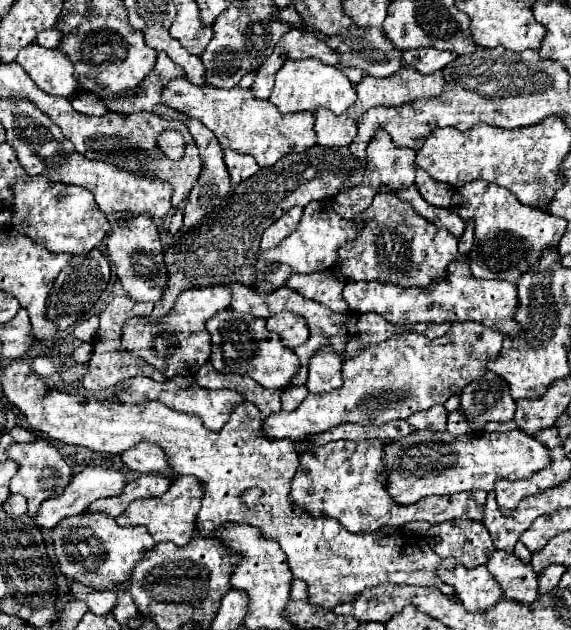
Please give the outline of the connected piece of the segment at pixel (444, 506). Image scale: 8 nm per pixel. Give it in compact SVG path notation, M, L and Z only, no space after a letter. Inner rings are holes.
M334 441L300 455L298 473L292 479L290 501L312 513L314 517L326 515L336 519L352 533L376 531L384 525L402 527L410 521L428 521L438 525L442 521L470 517L482 521L486 505L484 491L462 491L452 497L424 497L414 505L398 505L388 493L388 475L384 463L384 445L388 441Z

